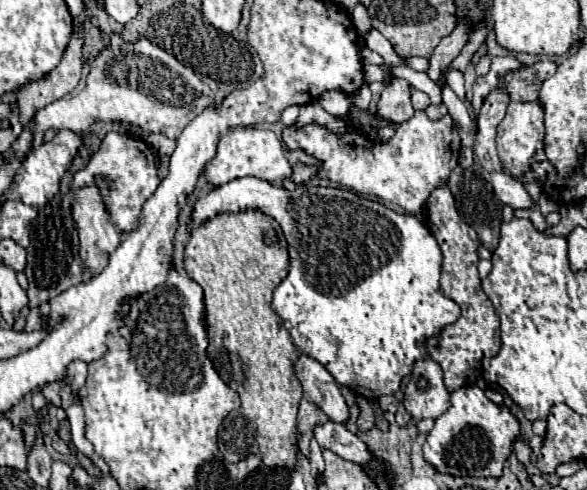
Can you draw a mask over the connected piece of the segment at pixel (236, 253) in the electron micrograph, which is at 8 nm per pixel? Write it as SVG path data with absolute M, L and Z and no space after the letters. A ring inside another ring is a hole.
M248 209L242 213L222 213L206 221L196 231L192 231L190 245L184 249L184 269L204 289L210 359L214 361L218 375L240 395L242 401L242 407L238 411L232 411L218 429L220 453L230 463L238 463L250 453L258 455L268 467L294 469L298 463L298 443L294 437L296 413L302 401L302 385L294 373L298 349L282 325L282 319L270 307L272 291L288 275L286 247L288 243L278 221L260 209Z

